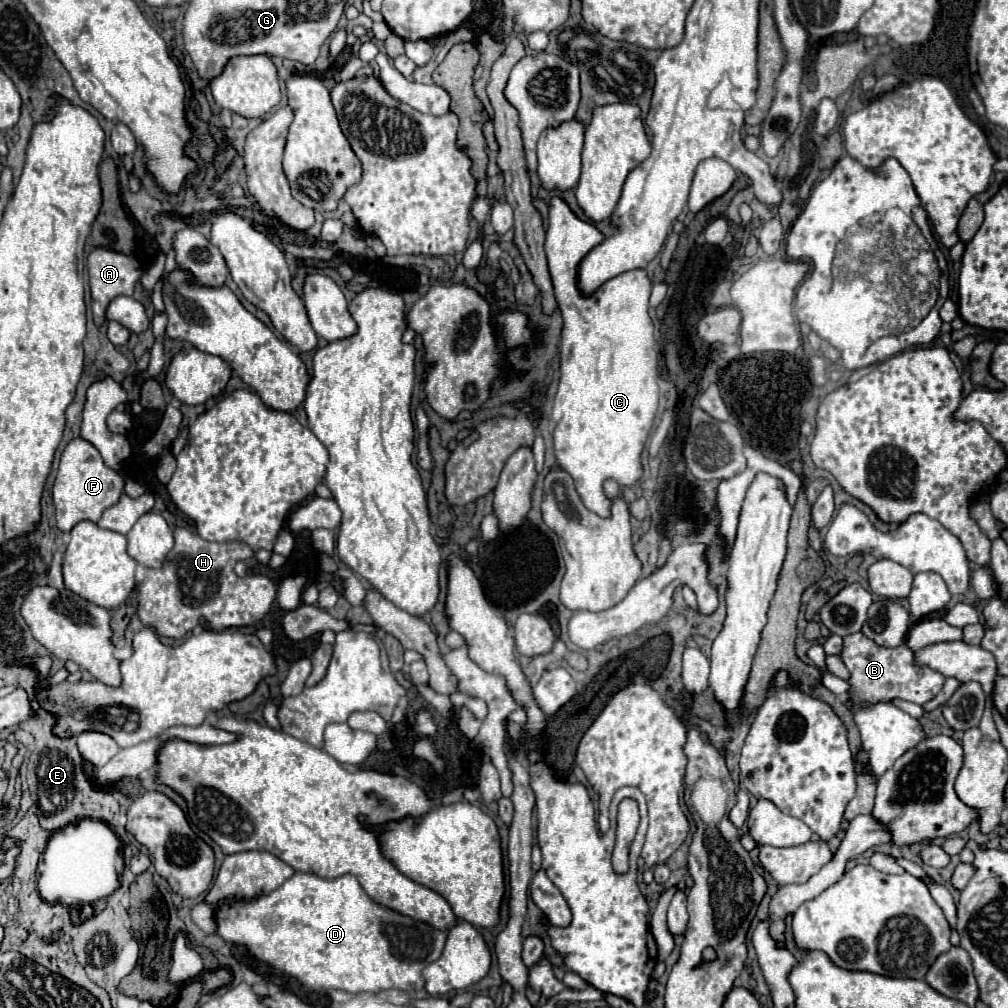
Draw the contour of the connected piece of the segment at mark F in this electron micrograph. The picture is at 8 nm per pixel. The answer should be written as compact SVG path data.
M81 438L69 442L67 448L63 450L59 472L53 484L53 500L57 508L57 514L55 514L57 528L61 532L71 532L71 528L77 522L83 522L83 520L97 522L105 508L119 502L123 492L125 492L125 476L107 468L101 462L101 454L95 450L93 444Z

